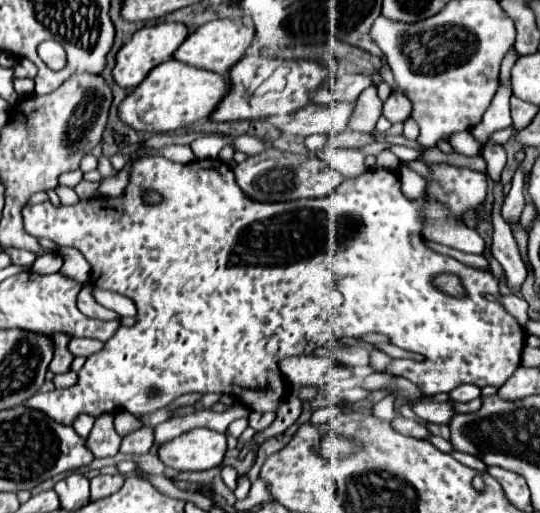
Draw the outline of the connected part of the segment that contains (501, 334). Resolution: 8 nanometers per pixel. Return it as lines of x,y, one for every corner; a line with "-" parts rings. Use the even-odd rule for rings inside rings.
154,155
154,157
146,157
144,161
140,159
138,163
134,163
132,173
130,173
130,185
126,187
124,195
120,197
92,197
92,199
80,199
76,205
72,207
54,207
50,201
38,203
38,205
26,205
22,215
24,215
24,227
30,235
34,237
48,237
52,239
56,245
62,247
74,247
78,249
84,259
90,263
90,281
100,287
100,289
110,289
116,291
120,295
126,295
134,301
138,315
136,315
136,323
128,329
118,329
106,343
104,347
94,353
84,367
78,373
78,385
74,385
74,389
54,389
50,393
36,393
34,397
30,397
30,401
24,401
24,405
30,405
38,411
44,411
46,415
50,415
54,421
64,423
64,425
72,425
72,421
76,419
78,413
88,413
92,417
98,417
102,413
120,413
120,411
128,411
132,415
146,415
146,413
154,413
166,405
170,405
174,399
186,395
186,393
220,393
220,395
232,395
236,399
242,401
244,407
248,407
250,411
258,411
258,413
266,413
272,411
276,413
278,403
286,397
286,393
292,391
286,379
280,373
278,363
286,357
298,357
298,355
312,355
314,349
318,345
326,345
326,309
328,309
328,317
334,325
334,335
336,339
344,339
344,337
362,337
368,333
382,333
388,335
392,345
398,345
406,351
414,351
424,355
426,359
422,363
414,363
414,361
396,361
392,367
394,375
406,377
408,381
412,381
414,385
420,387
420,391
424,395
436,395
436,393
450,393
454,387
462,385
462,383
472,383
478,387
486,387
486,385
494,385
494,387
502,387
512,373
520,367
522,363
522,351
524,351
524,331
520,327
520,323
516,321
516,317
512,317
504,305
500,303
500,289
498,289
498,279
488,271
488,269
476,269
476,267
468,267
448,255
440,255
434,253
428,245
424,245
424,207
428,203
438,203
442,207
448,209
448,213
452,217
456,217
458,221
464,223
462,215
470,209
476,209
484,203
486,199
486,189
488,189
488,181
486,175
480,171
472,171
468,167
454,167
448,163
430,163
428,165
430,175
426,179
426,189
424,189
424,197
420,199
408,199
402,193
402,181
398,177
396,171
388,171
388,169
370,169
364,171
358,177
352,177
348,181
344,181
332,195
322,197
322,199
298,199
298,201
288,201
288,203
252,203
236,185
234,181
234,173
232,169
222,163
222,161
192,161
192,163
176,163
170,161
166,157
-
144,189
156,189
162,195
162,203
156,207
148,207
142,203
140,199
140,191
-
442,273
450,273
456,275
466,291
466,295
462,297
452,297
446,295
442,289
438,289
434,285
434,279
-
484,293
490,293
496,297
496,301
486,301
-
156,387
160,393
156,397
148,395
148,389

